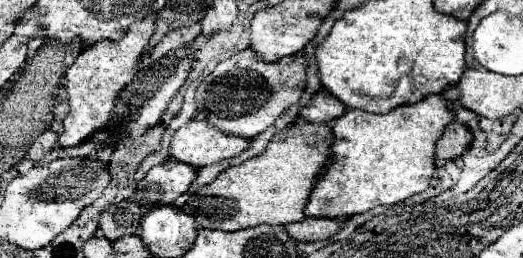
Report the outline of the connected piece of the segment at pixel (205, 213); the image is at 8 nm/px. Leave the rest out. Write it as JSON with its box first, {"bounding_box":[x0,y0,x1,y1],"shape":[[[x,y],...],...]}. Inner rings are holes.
{"bounding_box":[183,121,333,231],"shape":[[[295,121],[287,129],[275,133],[261,155],[251,157],[241,165],[227,167],[213,183],[203,185],[189,197],[189,203],[183,209],[195,217],[199,227],[221,231],[239,231],[263,223],[287,225],[301,221],[305,219],[303,207],[307,195],[329,157],[331,143],[333,135],[327,125]]]}

